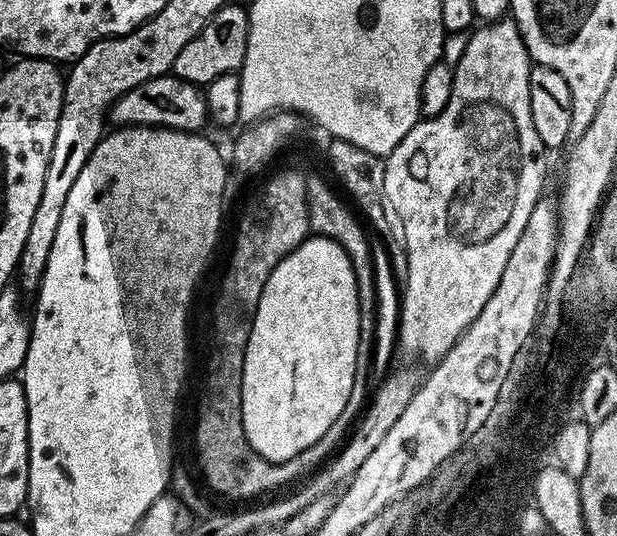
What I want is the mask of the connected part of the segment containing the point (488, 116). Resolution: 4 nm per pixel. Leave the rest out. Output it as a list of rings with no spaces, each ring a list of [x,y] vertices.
[[[511,18],[487,22],[479,27],[468,35],[468,45],[461,55],[461,62],[453,69],[452,92],[445,108],[435,117],[426,117],[416,122],[409,134],[405,134],[401,142],[397,142],[395,149],[387,153],[383,165],[383,199],[386,200],[394,219],[396,216],[403,227],[401,244],[407,249],[407,285],[403,288],[403,309],[399,312],[399,340],[409,355],[420,356],[423,360],[431,360],[430,362],[438,362],[445,354],[449,354],[451,347],[463,336],[463,331],[474,322],[477,314],[481,314],[485,302],[489,302],[489,294],[497,290],[497,282],[501,282],[501,274],[505,274],[505,262],[509,262],[509,254],[513,254],[513,246],[517,246],[525,230],[525,222],[529,222],[529,214],[533,214],[533,206],[537,206],[537,202],[544,195],[543,179],[547,176],[549,152],[544,148],[541,138],[537,138],[537,130],[533,130],[533,114],[529,110],[529,74],[533,61],[521,38],[519,28]]]

